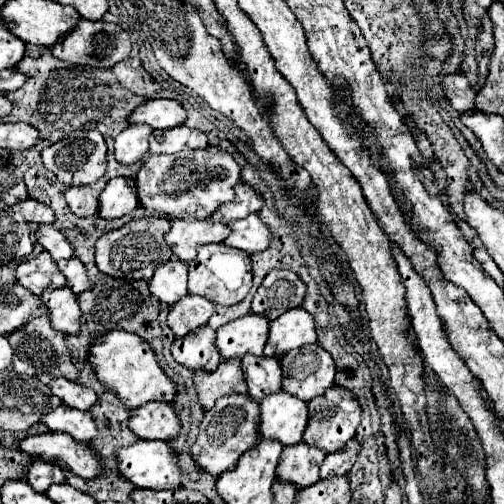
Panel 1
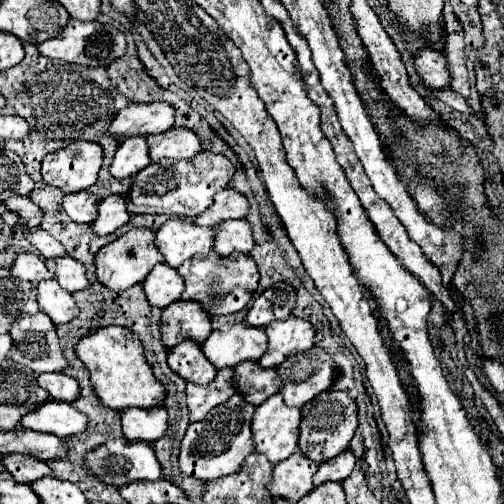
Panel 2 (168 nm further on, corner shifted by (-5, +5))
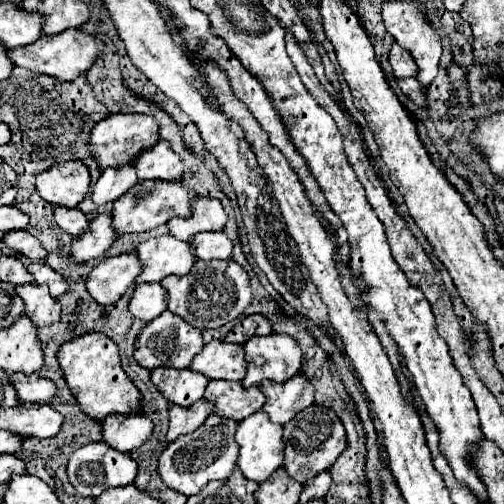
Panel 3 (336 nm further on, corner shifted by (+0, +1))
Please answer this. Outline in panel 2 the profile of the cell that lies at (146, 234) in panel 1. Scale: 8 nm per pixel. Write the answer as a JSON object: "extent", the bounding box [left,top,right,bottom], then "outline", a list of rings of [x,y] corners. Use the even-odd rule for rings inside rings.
{"extent":[95,227,163,291],"outline":[[[133,227],[127,233],[119,235],[115,241],[101,247],[95,255],[95,267],[97,267],[97,279],[107,285],[113,291],[129,289],[135,283],[143,283],[145,277],[151,273],[151,269],[157,263],[163,263],[163,253],[155,247],[155,229],[149,227]]]}

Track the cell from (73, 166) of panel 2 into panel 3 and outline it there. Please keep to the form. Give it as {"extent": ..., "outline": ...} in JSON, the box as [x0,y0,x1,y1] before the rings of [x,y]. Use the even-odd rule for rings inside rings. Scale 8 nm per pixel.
{"extent":[36,161,90,207],"outline":[[[68,161],[36,175],[38,195],[54,207],[76,207],[88,193],[90,173],[80,161]]]}

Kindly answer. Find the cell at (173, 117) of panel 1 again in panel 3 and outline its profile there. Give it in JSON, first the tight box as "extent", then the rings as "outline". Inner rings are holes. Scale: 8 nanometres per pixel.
{"extent":[88,113,158,171],"outline":[[[124,113],[124,115],[108,115],[98,121],[90,131],[88,155],[98,163],[100,171],[108,167],[124,167],[132,163],[142,151],[152,149],[158,143],[158,123],[154,117],[146,117],[142,113]]]}

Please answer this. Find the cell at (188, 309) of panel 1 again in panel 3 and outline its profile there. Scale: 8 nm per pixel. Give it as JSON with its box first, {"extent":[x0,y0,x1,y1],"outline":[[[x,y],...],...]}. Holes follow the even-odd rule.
{"extent":[134,311,204,371],"outline":[[[164,311],[160,317],[146,323],[146,327],[136,337],[134,359],[138,365],[142,365],[148,371],[152,371],[156,367],[184,369],[190,365],[194,355],[198,355],[202,351],[202,345],[204,343],[202,343],[202,331],[200,329],[194,329],[192,325],[188,325],[186,321],[182,321],[182,317],[174,317],[174,313]]]}

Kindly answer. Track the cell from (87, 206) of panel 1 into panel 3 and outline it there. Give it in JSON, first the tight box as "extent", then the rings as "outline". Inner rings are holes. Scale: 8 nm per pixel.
{"extent":[54,207,88,237],"outline":[[[56,207],[54,209],[54,221],[58,223],[58,227],[74,237],[82,235],[88,229],[88,219],[80,209],[62,209]]]}

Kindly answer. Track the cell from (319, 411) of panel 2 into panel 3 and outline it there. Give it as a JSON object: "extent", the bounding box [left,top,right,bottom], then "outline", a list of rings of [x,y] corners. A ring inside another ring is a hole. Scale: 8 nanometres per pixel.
{"extent":[282,405,346,483],"outline":[[[310,405],[298,417],[294,417],[284,427],[284,463],[282,467],[288,471],[290,477],[294,477],[300,483],[306,483],[308,479],[316,477],[320,471],[328,471],[338,455],[346,447],[346,431],[340,419],[332,409]]]}

